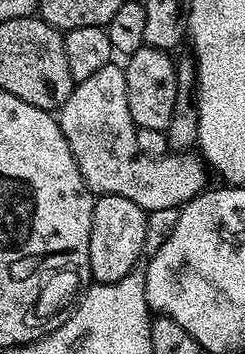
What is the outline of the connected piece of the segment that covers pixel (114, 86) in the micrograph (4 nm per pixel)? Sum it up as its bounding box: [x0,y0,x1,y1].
[57,61,209,213]

